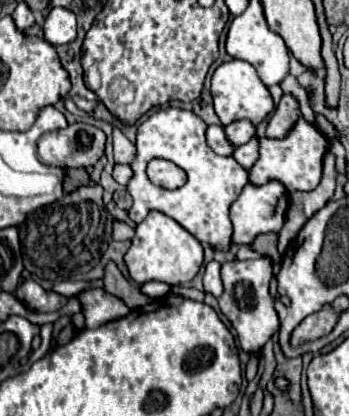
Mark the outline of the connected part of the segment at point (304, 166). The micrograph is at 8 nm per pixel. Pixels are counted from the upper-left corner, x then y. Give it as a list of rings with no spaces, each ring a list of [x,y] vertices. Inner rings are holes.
[[[300,118],[286,138],[282,140],[260,138],[260,158],[250,170],[250,182],[266,184],[268,180],[276,178],[286,186],[288,192],[314,190],[322,178],[322,158],[326,150],[328,150],[326,136],[320,134],[314,124],[308,124]]]

